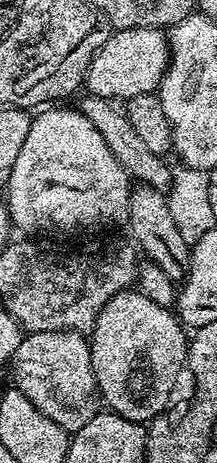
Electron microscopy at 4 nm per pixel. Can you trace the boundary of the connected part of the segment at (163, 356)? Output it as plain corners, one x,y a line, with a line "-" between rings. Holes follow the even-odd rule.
139,289
120,291
106,305
96,318
96,324
90,328
90,344
92,351
93,373
99,391
99,398
115,414
121,415
135,423
147,424
157,415
165,414
169,406
166,401
138,401
148,395
148,383
160,383
162,387
156,389
156,397
164,399
164,391
177,390
178,384
174,381
174,373
182,373
178,365
186,365
188,355
182,355
182,351
188,351
189,336
184,336
185,328
179,318
169,308
155,304
150,297
146,297
-
130,357
150,359
152,367
156,369
156,375
126,375
126,367
130,365
-
138,383
138,393
130,393
130,385

